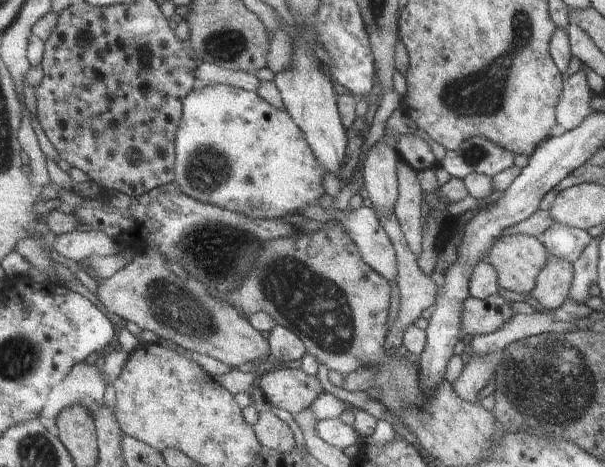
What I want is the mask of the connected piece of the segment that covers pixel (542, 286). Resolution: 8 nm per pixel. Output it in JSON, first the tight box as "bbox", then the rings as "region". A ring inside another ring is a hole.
{"bbox":[528,256,572,310],"region":[[[548,256],[545,266],[537,273],[533,290],[528,295],[543,309],[555,310],[568,298],[571,279],[572,264],[565,259]]]}

